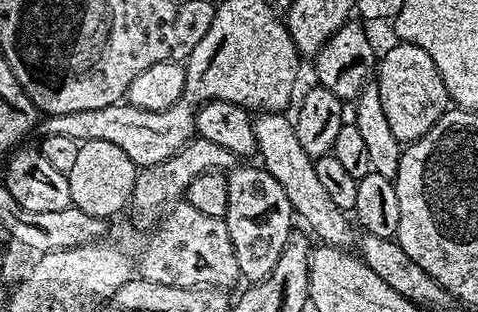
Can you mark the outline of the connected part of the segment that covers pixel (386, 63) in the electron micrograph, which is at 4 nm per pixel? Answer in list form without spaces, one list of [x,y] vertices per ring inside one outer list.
[[[402,41],[396,45],[380,55],[379,85],[387,124],[391,124],[391,132],[395,132],[402,144],[408,144],[422,138],[443,117],[450,109],[451,99],[439,68],[435,68],[435,60],[423,48]]]

